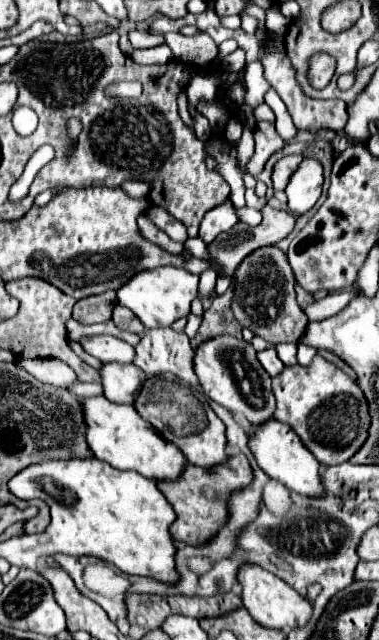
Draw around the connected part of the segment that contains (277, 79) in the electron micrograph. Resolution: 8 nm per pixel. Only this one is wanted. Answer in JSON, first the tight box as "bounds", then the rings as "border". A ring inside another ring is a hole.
{"bounds":[261,34,347,132],"border":[[[273,34],[273,42],[269,42],[269,50],[261,56],[261,64],[265,68],[265,78],[269,84],[277,90],[281,100],[287,104],[287,110],[299,130],[317,132],[317,130],[343,130],[347,124],[347,104],[343,100],[313,100],[309,98],[303,88],[299,88],[299,82],[295,80],[295,68],[291,68],[291,62],[287,60],[285,48],[283,48],[283,36]],[[275,64],[281,64],[281,68],[275,68]]]}

